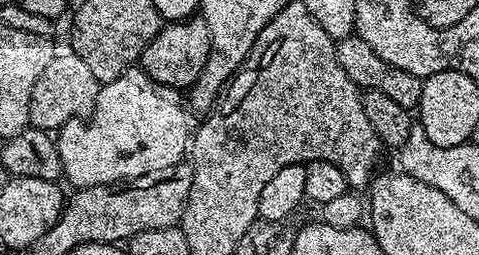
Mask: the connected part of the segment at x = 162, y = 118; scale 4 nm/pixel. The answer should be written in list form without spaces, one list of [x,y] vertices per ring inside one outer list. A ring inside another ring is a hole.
[[[138,65],[128,68],[120,77],[116,77],[116,81],[101,84],[94,110],[89,116],[68,121],[56,132],[56,144],[65,182],[70,182],[74,189],[105,183],[124,183],[127,179],[144,177],[148,173],[156,173],[156,169],[176,167],[183,162],[192,138],[192,123],[190,127],[189,119],[191,116],[183,104],[183,108],[178,104],[178,99],[174,96],[177,94],[167,91],[167,87],[152,81],[152,77],[145,75]]]

